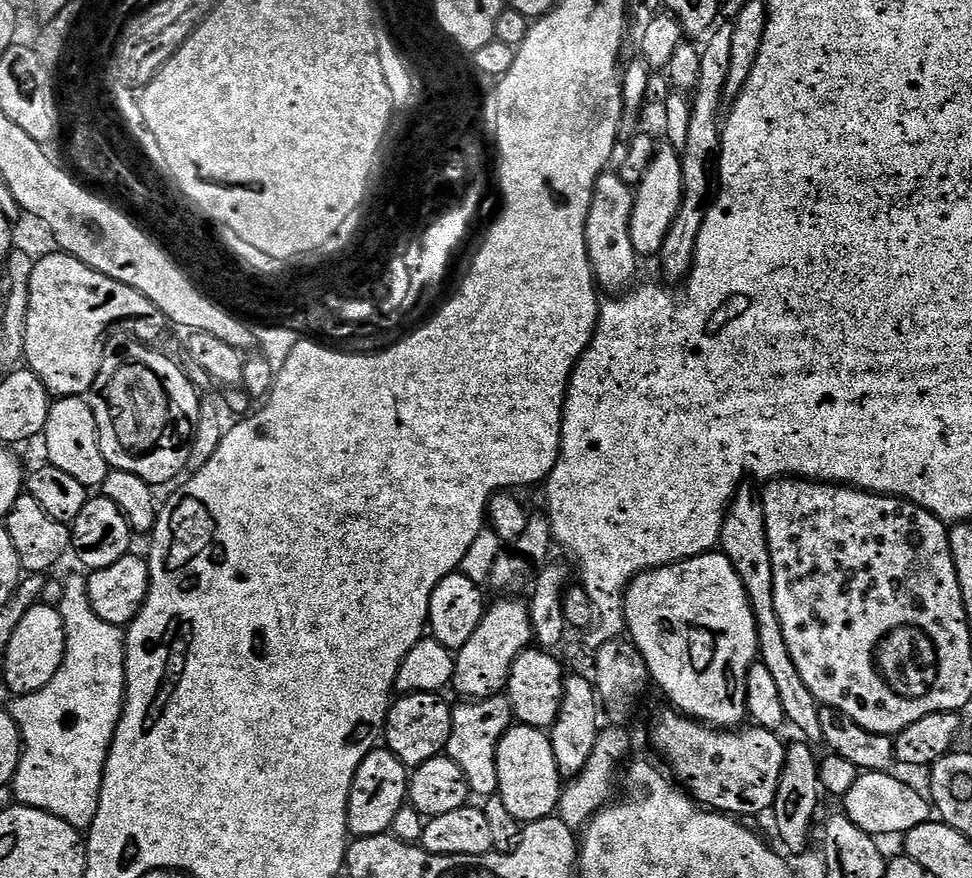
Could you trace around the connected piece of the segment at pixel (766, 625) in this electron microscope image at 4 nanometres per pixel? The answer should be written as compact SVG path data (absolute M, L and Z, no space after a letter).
M745 486L737 487L728 513L724 515L724 525L720 531L719 551L734 566L738 578L742 578L742 586L746 586L746 594L750 598L750 606L756 623L756 646L758 660L770 670L774 683L778 686L778 694L782 698L782 710L785 721L793 724L801 732L809 745L817 746L825 743L822 734L822 718L819 700L810 694L810 686L802 682L802 674L798 674L798 666L794 666L794 658L790 658L790 646L786 644L786 634L782 634L782 622L774 610L774 566L768 549L766 538L766 518L764 506L759 495L756 496Z

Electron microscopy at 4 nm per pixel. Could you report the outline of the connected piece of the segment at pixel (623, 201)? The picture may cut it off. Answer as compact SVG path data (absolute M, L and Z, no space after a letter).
M605 170L596 179L586 222L586 246L588 261L592 263L592 275L595 276L597 285L603 291L605 288L608 294L623 293L634 284L632 279L636 276L638 257L630 238L633 199L633 189L615 171Z

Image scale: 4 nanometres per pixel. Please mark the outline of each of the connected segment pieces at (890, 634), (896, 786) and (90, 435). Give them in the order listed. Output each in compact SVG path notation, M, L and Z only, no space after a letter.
M904 622L886 630L870 652L870 670L896 700L916 706L920 700L942 700L942 654L924 624Z
M861 771L854 786L850 786L850 790L842 798L843 815L848 816L850 822L854 822L854 826L866 830L866 834L877 838L903 837L910 830L929 823L934 816L934 809L925 793L923 796L918 789L911 788L906 781L892 775L891 771Z
M61 396L49 403L43 440L44 448L48 451L47 463L51 467L72 475L89 490L99 489L103 485L110 469L100 449L100 435L96 429L92 405L84 396Z

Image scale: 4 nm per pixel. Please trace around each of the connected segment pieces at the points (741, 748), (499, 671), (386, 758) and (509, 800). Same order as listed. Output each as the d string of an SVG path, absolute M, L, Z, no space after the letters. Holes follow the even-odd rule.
M679 710L667 711L652 724L652 744L656 747L657 754L665 760L663 763L676 783L697 804L713 812L723 812L737 818L756 818L760 811L775 805L778 786L784 773L786 751L785 741L780 741L781 737L777 733L755 726L744 726L739 730L721 730L693 720Z
M500 598L496 605L485 611L478 630L474 630L470 642L455 653L456 672L452 684L461 692L461 697L485 700L499 696L507 689L510 670L514 662L533 643L532 609L527 603L516 598Z
M377 746L354 774L354 782L348 799L348 831L353 837L383 836L389 831L398 810L408 800L409 765L404 764L389 752L387 747Z
M517 723L508 729L500 739L498 754L498 800L501 800L503 811L507 812L521 825L533 824L553 815L560 804L562 775L554 756L549 733L542 728L531 728ZM561 781L561 782L560 782Z

